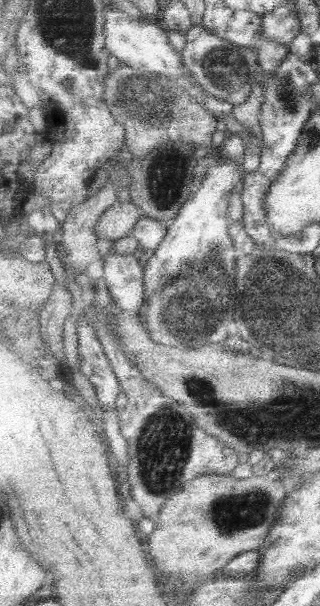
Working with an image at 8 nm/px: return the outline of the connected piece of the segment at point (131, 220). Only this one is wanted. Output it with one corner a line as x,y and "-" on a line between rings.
133,201
127,204
119,202
101,216
101,222
97,226
97,235
99,238
111,241
124,239
132,234
144,215
143,210

